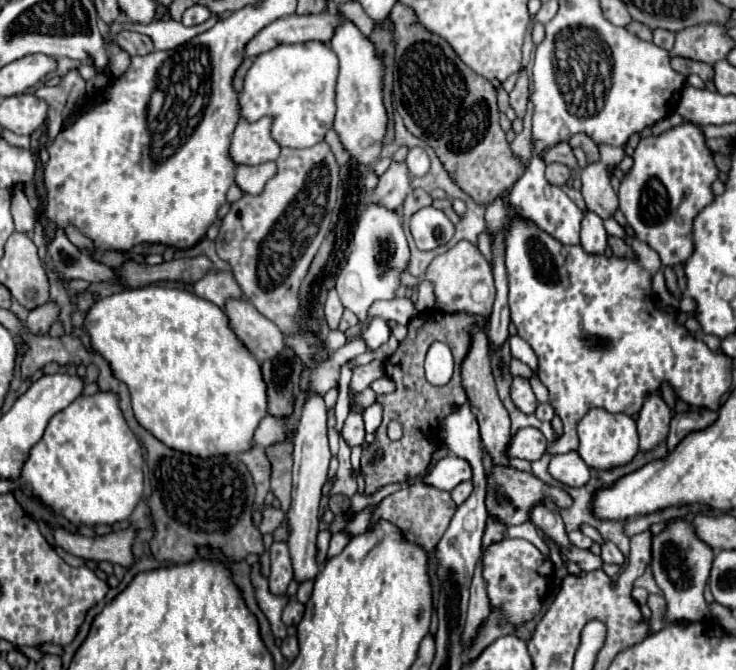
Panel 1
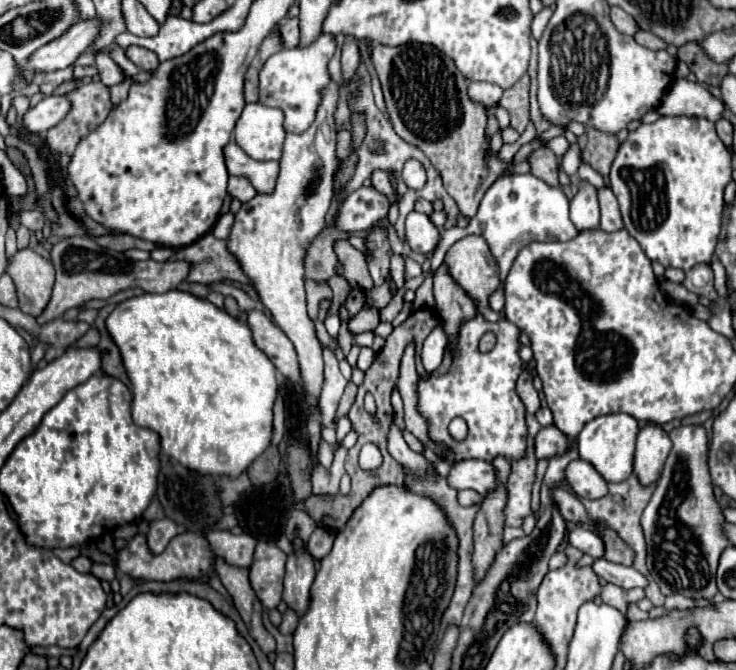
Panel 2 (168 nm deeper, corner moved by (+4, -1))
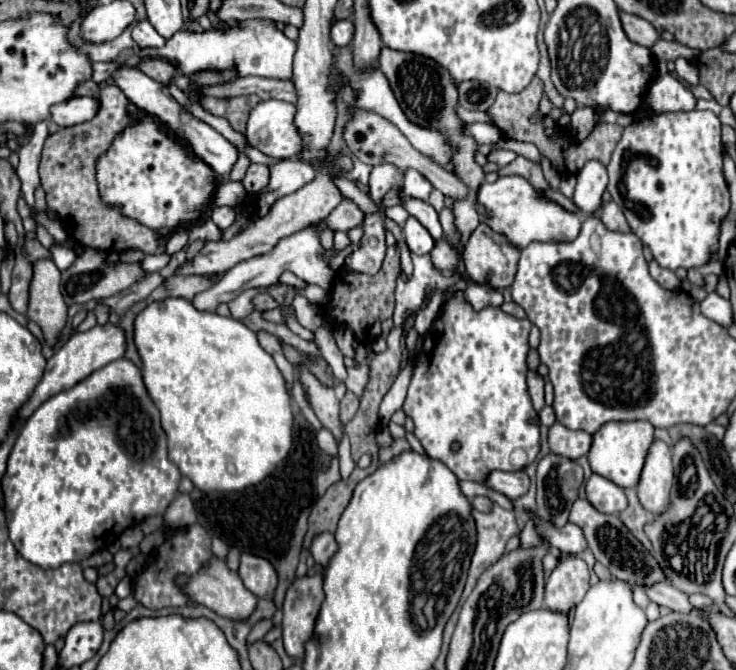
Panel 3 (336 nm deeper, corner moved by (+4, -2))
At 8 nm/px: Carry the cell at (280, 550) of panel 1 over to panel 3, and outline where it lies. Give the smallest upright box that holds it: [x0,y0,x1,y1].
[238,553,278,597]

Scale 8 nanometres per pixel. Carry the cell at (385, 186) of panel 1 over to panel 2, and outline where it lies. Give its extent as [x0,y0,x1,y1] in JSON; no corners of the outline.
[334,186,390,232]

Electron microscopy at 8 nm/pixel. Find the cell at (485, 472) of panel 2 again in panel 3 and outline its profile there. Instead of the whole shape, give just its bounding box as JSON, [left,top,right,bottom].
[486,471,530,499]

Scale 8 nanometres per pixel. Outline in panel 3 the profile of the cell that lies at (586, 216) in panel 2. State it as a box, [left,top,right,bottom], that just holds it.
[572,159,608,215]

